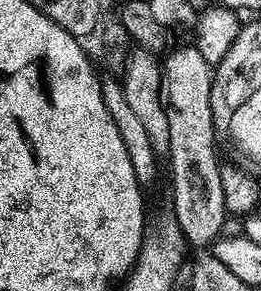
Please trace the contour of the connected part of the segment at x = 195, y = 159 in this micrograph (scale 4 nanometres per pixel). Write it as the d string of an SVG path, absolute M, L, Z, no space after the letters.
M197 46L173 49L163 60L163 94L168 118L168 145L172 181L172 216L191 246L209 246L228 219L223 201L223 181L218 161L217 137L212 123L212 67Z

